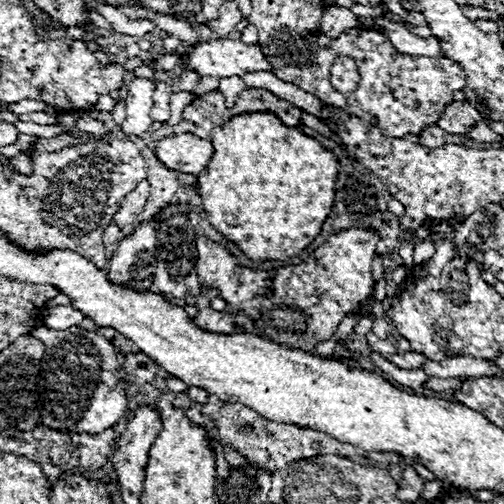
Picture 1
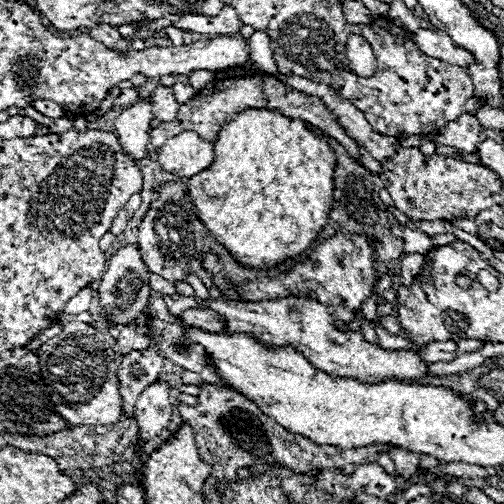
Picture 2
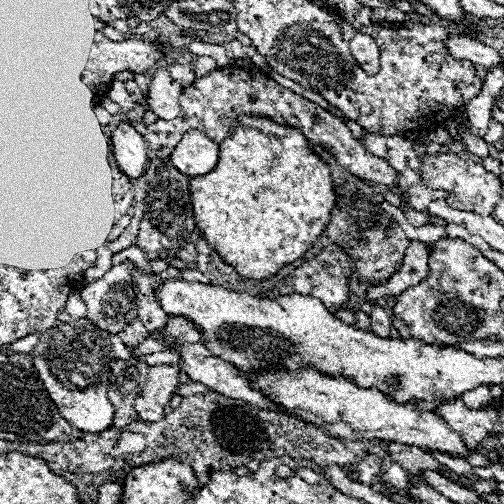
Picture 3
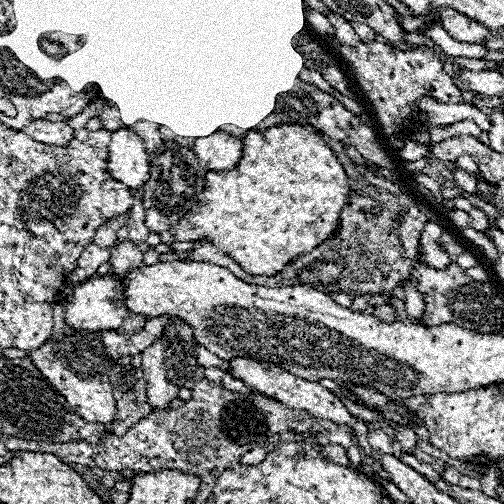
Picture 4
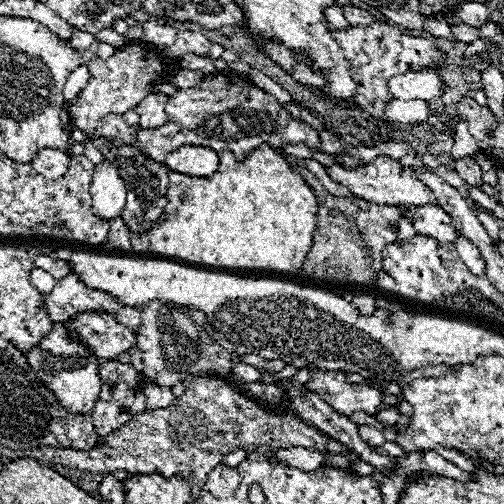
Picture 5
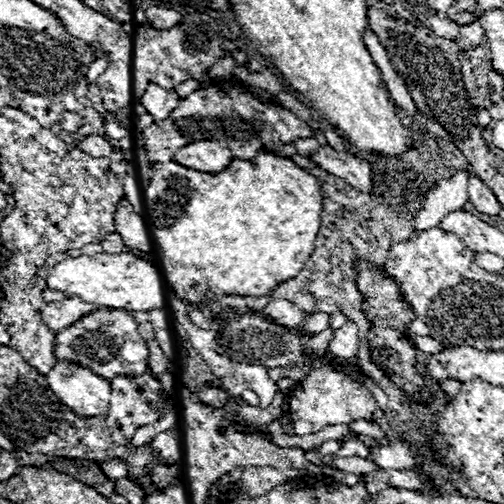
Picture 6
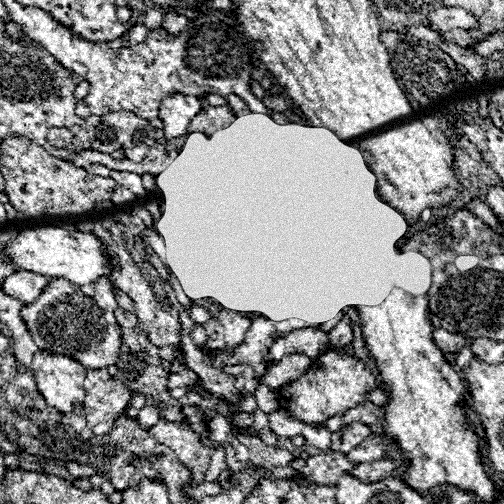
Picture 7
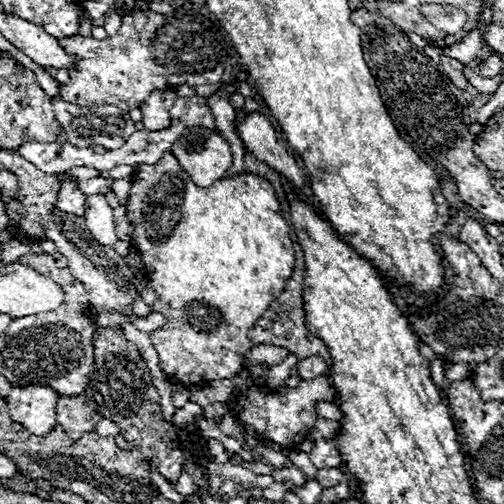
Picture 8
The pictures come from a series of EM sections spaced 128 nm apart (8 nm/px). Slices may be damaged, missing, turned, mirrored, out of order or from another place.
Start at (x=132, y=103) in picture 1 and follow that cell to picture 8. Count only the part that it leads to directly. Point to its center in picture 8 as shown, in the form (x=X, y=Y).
(x=99, y=214)

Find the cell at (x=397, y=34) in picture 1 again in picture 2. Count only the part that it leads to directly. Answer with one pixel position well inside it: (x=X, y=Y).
(x=438, y=45)

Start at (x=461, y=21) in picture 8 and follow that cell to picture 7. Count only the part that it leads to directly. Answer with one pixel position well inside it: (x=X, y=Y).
(x=442, y=19)

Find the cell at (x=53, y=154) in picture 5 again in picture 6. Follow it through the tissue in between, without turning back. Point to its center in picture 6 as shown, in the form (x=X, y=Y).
(x=97, y=147)

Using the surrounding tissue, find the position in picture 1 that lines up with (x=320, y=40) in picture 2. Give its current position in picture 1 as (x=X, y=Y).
(x=308, y=48)

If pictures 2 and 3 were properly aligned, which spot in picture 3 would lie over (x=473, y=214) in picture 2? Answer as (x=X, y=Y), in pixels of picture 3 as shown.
(x=480, y=211)

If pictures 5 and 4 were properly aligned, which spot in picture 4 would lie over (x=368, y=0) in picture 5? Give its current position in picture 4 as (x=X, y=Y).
(x=369, y=19)

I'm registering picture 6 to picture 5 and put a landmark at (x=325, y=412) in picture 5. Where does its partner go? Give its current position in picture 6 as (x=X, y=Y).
(x=320, y=430)

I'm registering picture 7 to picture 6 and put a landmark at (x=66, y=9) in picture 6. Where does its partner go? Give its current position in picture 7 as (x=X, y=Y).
(x=55, y=31)

